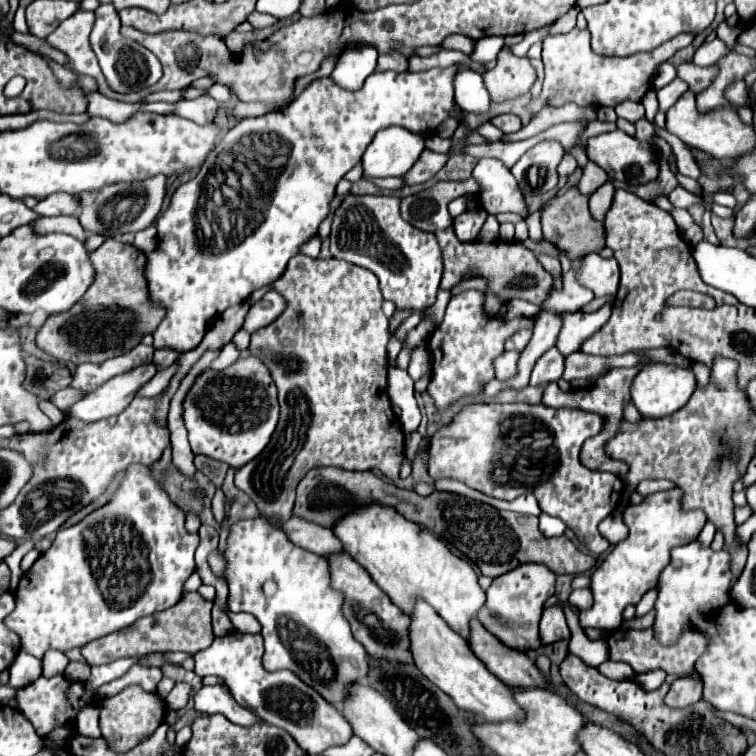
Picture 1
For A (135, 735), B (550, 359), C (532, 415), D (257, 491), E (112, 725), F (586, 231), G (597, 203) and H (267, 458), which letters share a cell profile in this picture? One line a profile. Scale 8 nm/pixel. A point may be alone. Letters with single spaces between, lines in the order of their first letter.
A E
B
C
D H
F
G

